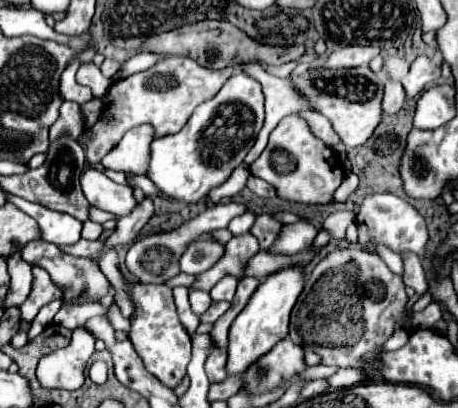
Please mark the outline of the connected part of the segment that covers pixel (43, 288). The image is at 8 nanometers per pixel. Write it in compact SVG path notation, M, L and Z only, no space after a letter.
M32 266L32 273L34 275L32 295L20 307L22 319L28 321L28 323L38 315L38 311L46 303L50 303L54 299L64 299L64 291L60 287L56 287L56 283L53 283L47 271L40 267Z

